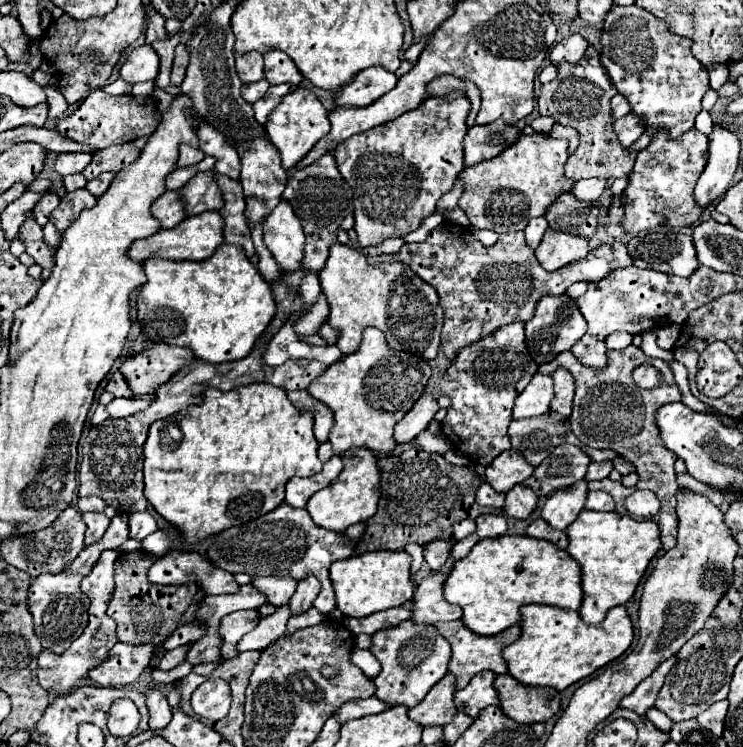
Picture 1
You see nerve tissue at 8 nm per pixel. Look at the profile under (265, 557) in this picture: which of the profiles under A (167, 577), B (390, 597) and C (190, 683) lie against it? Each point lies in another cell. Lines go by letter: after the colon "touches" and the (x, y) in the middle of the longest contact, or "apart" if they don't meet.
A: touches (220, 567)
B: touches (330, 579)
C: apart

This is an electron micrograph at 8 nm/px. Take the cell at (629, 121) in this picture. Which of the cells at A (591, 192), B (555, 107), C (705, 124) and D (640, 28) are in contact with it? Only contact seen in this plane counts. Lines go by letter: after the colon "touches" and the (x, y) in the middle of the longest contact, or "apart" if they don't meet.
A: apart
B: touches (616, 136)
C: apart
D: touches (640, 118)

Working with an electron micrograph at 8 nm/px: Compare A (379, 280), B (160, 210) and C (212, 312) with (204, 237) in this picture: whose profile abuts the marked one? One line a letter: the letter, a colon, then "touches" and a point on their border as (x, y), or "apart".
A: apart
B: touches (174, 226)
C: touches (183, 260)

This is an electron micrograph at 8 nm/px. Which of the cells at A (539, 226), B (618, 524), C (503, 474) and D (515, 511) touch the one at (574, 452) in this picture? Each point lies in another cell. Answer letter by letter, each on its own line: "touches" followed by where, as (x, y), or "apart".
A: apart
B: apart
C: touches (529, 476)
D: touches (531, 488)

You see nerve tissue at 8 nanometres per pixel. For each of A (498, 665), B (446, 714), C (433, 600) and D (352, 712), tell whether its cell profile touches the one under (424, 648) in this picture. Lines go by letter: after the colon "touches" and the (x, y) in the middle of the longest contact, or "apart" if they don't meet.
A: touches (448, 642)
B: touches (428, 691)
C: touches (420, 623)
D: touches (381, 700)

